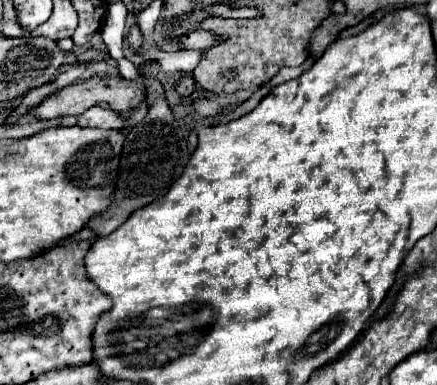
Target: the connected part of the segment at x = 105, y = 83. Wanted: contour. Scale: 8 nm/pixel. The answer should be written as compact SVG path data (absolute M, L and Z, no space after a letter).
M94 76L88 82L70 84L70 86L62 88L58 94L48 96L42 104L38 104L36 108L30 108L28 112L34 114L36 118L54 120L54 118L68 116L68 114L80 116L88 108L98 106L102 102L106 102L110 106L110 110L114 110L114 112L130 112L144 100L146 100L146 82L144 82L144 78L140 82L130 82L130 80L124 80L124 78L98 78L98 76Z

